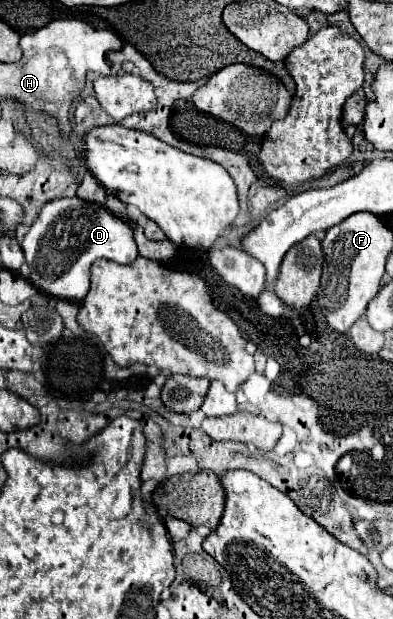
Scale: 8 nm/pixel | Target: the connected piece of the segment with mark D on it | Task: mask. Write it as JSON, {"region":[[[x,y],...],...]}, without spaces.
{"region":[[[79,197],[45,203],[21,243],[25,261],[31,269],[31,283],[57,299],[79,303],[89,291],[89,267],[95,259],[103,257],[125,265],[137,257],[133,229],[135,227],[129,219],[111,215],[105,207],[87,203]]]}

